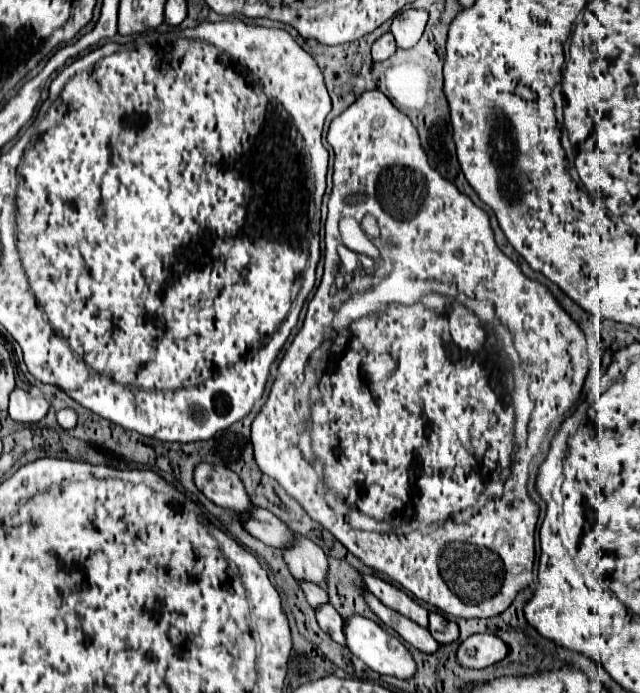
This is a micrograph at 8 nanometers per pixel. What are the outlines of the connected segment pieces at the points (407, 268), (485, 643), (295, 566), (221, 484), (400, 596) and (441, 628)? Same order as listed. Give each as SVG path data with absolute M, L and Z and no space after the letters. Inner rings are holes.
M370 90L370 92L364 92L364 94L362 94L362 96L360 96L360 98L358 98L358 100L356 100L356 102L354 102L354 104L352 104L352 106L350 106L350 108L348 108L348 110L344 110L344 112L342 112L342 114L340 114L340 116L338 116L338 118L334 118L334 120L332 120L332 124L330 124L330 130L328 130L328 142L330 142L330 146L334 146L334 156L336 156L336 158L334 158L334 186L332 186L332 194L330 194L330 200L328 200L328 218L326 218L326 236L324 236L324 244L326 244L326 254L324 254L324 256L326 256L326 266L324 266L324 276L322 276L322 282L320 282L320 286L318 286L318 290L316 290L316 294L314 294L314 298L312 298L312 300L310 300L310 302L308 302L308 312L306 312L306 318L304 318L304 324L302 324L302 328L300 328L300 330L298 330L298 334L296 334L296 336L294 336L294 340L292 340L292 346L290 346L290 348L288 348L288 350L286 350L286 354L284 354L284 356L282 356L282 360L280 360L280 364L278 364L278 376L276 376L276 378L274 378L274 382L272 382L272 388L270 388L270 394L268 394L268 400L266 400L266 402L264 402L264 406L262 406L262 408L260 408L260 412L258 412L258 414L256 414L256 418L254 418L254 422L252 422L252 430L250 430L250 432L252 432L252 434L250 434L250 442L252 442L252 446L254 446L254 460L256 460L256 464L258 464L258 468L260 468L260 470L262 470L262 472L264 472L264 474L266 474L266 476L270 476L270 478L274 478L274 480L276 480L276 482L278 482L278 484L280 484L280 486L282 486L282 488L284 488L284 490L286 490L286 492L288 492L288 494L290 494L290 496L292 496L292 498L294 498L294 500L296 500L296 502L298 502L298 504L300 504L300 506L302 506L302 508L304 508L304 510L306 510L306 512L308 512L308 516L310 516L310 518L312 518L312 520L316 520L316 522L320 522L320 524L322 524L322 526L324 526L324 528L326 528L326 530L330 530L330 532L332 532L332 536L334 536L334 538L336 538L336 540L340 540L340 542L342 542L342 544L344 544L344 546L346 546L346 548L348 548L348 552L352 552L352 554L354 554L354 556L356 556L356 558L360 558L360 560L362 560L362 562L364 562L364 564L366 564L366 566L368 566L368 568L372 568L372 570L376 570L376 572L382 572L382 574L386 574L386 576L390 576L390 578L392 578L392 580L394 580L394 582L398 582L398 584L400 584L400 586L402 586L402 588L406 588L406 590L410 590L410 592L412 592L412 594L414 594L414 596L416 596L416 598L420 598L420 600L424 600L424 602L428 602L428 604L432 604L432 606L436 606L436 608L438 608L438 610L442 610L442 612L446 612L446 614L452 614L452 616L455 616L455 617L458 617L458 618L466 618L466 619L472 619L472 618L478 618L478 619L480 619L480 618L482 618L482 619L486 619L486 618L492 618L492 616L498 616L498 614L502 614L502 612L504 612L504 610L506 610L506 608L510 608L510 604L512 604L512 602L514 602L514 598L516 598L516 596L518 596L518 594L520 594L520 592L522 592L522 590L524 590L524 588L528 588L528 586L530 586L530 584L532 584L532 564L534 564L534 572L535 572L535 570L536 570L536 566L538 566L538 564L539 564L539 559L540 559L540 556L541 556L541 546L540 546L540 538L539 538L539 530L540 530L540 526L541 526L541 524L542 524L542 522L543 522L543 520L544 520L544 518L545 518L545 515L546 515L546 503L545 503L545 502L544 502L544 501L543 501L543 500L542 500L542 499L541 499L541 498L540 498L540 496L539 496L539 494L538 494L538 493L536 493L536 490L535 490L535 487L534 487L534 485L529 485L529 487L528 487L528 488L527 488L527 487L526 487L526 485L527 485L527 482L528 482L528 479L529 479L529 470L530 470L530 469L531 469L531 468L530 468L530 467L531 467L531 466L532 466L532 465L538 465L538 466L539 466L539 465L540 465L540 464L542 464L542 463L543 463L543 461L544 461L544 460L545 460L545 459L546 459L546 457L547 457L547 455L548 455L548 453L549 453L549 450L550 450L550 444L551 444L551 441L552 441L552 439L553 439L553 437L554 437L554 436L555 436L555 434L556 434L556 433L557 433L557 431L558 431L558 429L559 429L559 428L560 428L560 424L562 424L562 422L564 422L564 418L566 418L566 414L564 414L564 412L568 412L568 410L570 410L570 408L572 408L572 404L574 404L574 402L576 402L576 400L578 400L578 396L580 396L580 392L582 392L582 386L584 386L584 380L586 380L586 376L588 376L588 372L590 372L590 356L588 356L588 344L586 344L586 338L584 338L584 332L582 332L582 330L580 330L580 328L578 328L578 326L576 326L576 322L574 322L574 320L572 320L572 318L570 318L570 316L568 316L568 314L566 314L566 312L564 312L564 308L562 308L562 306L560 306L560 304L558 304L558 302L556 302L556 298L552 298L552 294L548 294L548 290L546 290L546 288L544 288L544 286L542 286L542 284L540 284L540 282L534 282L534 280L530 280L530 278L526 278L526 276L524 276L524 274L522 274L522 272L520 272L520 268L518 268L518 266L516 266L516 264L514 264L514 262L512 262L512 260L510 260L510 258L508 258L508 256L506 256L506 254L504 254L504 252L502 252L502 250L500 250L500 248L498 248L498 246L496 246L496 242L494 242L494 234L492 234L492 228L490 228L490 216L488 216L488 212L484 212L484 210L482 210L482 208L478 208L478 206L474 206L474 204L472 204L472 200L470 200L470 198L468 198L468 196L466 196L466 194L462 194L462 192L460 192L460 190L458 190L458 188L456 188L456 186L454 186L454 184L452 184L452 182L448 182L448 180L446 180L446 178L442 178L442 176L440 176L440 172L438 172L438 170L434 170L434 168L432 168L432 166L430 166L430 164L428 164L428 158L426 158L426 154L424 154L424 148L422 148L422 144L420 144L420 136L418 136L418 130L416 130L416 128L414 128L414 124L412 124L412 122L410 122L410 118L408 118L408 116L406 116L406 114L404 114L404 112L402 112L402 110L398 110L398 108L396 108L396 106L394 106L394 104L392 104L392 100L390 100L390 98L388 98L388 96L386 96L386 94L384 94L384 92L380 92L380 90ZM366 214L372 214L372 216L374 216L374 218L376 218L376 220L378 220L378 228L380 228L380 236L378 236L378 238L376 238L376 246L378 246L378 248L380 248L380 254L382 254L382 258L388 258L388 260L390 260L390 262L392 262L392 264L396 264L396 265L395 265L395 266L394 266L394 268L395 268L395 269L396 269L396 270L392 270L392 272L388 272L388 274L386 274L386 276L384 276L384 278L382 278L382 282L380 282L380 284L374 284L374 286L371 286L371 285L370 285L370 286L359 286L359 285L358 285L358 283L353 283L353 284L351 284L351 285L352 285L352 287L349 287L349 286L348 286L348 285L349 285L349 284L348 284L348 282L347 282L347 281L344 281L344 280L343 280L343 279L342 279L342 278L341 278L341 277L334 277L334 276L332 276L332 264L334 264L334 262L336 262L336 260L338 260L338 252L336 252L336 248L338 248L338 244L340 244L340 232L338 232L338 222L340 222L340 218L342 218L342 216L354 216L354 218L356 218L356 220L358 220L358 222L360 222L360 220L362 220L362 218L364 218L364 216L366 216ZM412 278L438 278L438 280L444 280L444 282L448 282L448 284L456 284L456 286L458 286L458 292L464 292L464 294L466 294L466 296L470 296L470 298L478 298L478 300L480 300L480 298L488 298L488 300L492 300L492 302L494 302L494 304L496 304L496 316L500 316L500 322L502 322L502 324L506 324L506 326L508 326L508 328L510 328L510 330L512 330L512 333L511 333L511 331L510 331L510 330L509 330L509 329L508 329L508 328L505 328L505 327L504 327L504 326L498 326L498 328L497 328L497 330L496 330L496 338L494 338L494 336L492 336L492 334L490 334L490 332L486 332L486 328L484 328L484 324L482 324L482 322L480 322L480 320L478 320L478 318L476 318L476 316L474 316L474 314L472 314L472 312L470 312L470 310L468 310L468 308L466 308L466 306L462 306L462 304L452 304L452 310L450 310L450 312L448 312L448 310L446 310L446 302L448 302L448 298L450 298L450 297L453 297L453 296L454 296L454 294L455 294L455 293L456 293L456 292L457 292L457 289L456 289L456 287L454 287L454 286L452 286L452 287L450 287L450 286L449 286L449 285L447 285L447 284L445 284L445 283L442 283L442 282L440 282L440 281L437 281L437 280L432 280L432 281L421 281L421 280L413 280L413 279L412 279ZM423 286L425 286L425 287L433 287L433 292L430 292L430 294L426 294L426 296L422 296L422 287L423 287ZM348 288L360 288L360 290L358 290L358 294L352 294L352 296L350 296L350 298L348 298L348 297L349 297L349 295L351 295L351 294L350 294L350 292L346 292L346 290L348 290ZM386 306L388 306L388 312L386 312L386 314L384 314L384 316L382 316L382 318L362 318L362 316L368 316L368 314L376 314L376 316L380 316L380 314L382 314L382 310L384 310L384 308L386 308ZM332 322L334 322L334 328L336 328L336 330L338 330L338 332L334 332L334 334L332 334L332 340L330 340L330 342L332 342L332 350L331 350L331 344L330 344L330 342L326 342L326 340L328 340L328 338L330 338L330 332L332 332ZM312 348L319 348L319 349L317 349L317 350L315 350L315 351L314 351L314 352L313 352L313 353L312 353L312 354L311 354L311 356L310 356L310 358L309 358L309 362L308 362L308 368L307 368L307 370L306 370L306 372L305 372L305 381L304 381L304 383L303 383L303 384L302 384L302 380L304 380L304 368L306 368L306 358L308 358L308 352L312 352ZM514 444L516 444L516 448L515 448L515 451L514 451L514 453L513 453L513 456L512 456L512 460L511 460L511 465L510 465L510 466L509 466L509 467L508 467L508 468L509 468L509 469L510 469L510 470L512 470L512 480L508 480L508 482L506 482L506 486L504 486L504 482L503 482L503 480L499 480L499 481L493 481L493 480L494 480L494 478L500 478L500 470L502 470L502 466L508 466L508 464L510 464L510 452L512 452L512 448L514 448ZM334 492L336 492L336 496L338 496L338 500L342 500L342 502L346 502L346 504L350 504L350 506L356 506L356 508L358 508L358 510L360 510L360 512L364 512L364 514L366 514L366 516L370 516L370 518L374 518L374 520L378 520L378 522L386 522L386 524L388 524L388 526L390 526L390 528L392 528L392 530L396 530L396 528L400 528L400 524L404 524L404 522L410 522L410 520L414 520L414 518L416 518L416 520L420 520L420 522L424 522L424 524L426 524L426 526L434 526L434 524L438 524L438 522L446 522L446 520L448 520L448 516L450 516L450 514L456 514L456 512L462 512L462 510L466 510L466 508L472 508L472 506L474 506L474 504L476 504L476 505L475 505L475 507L474 507L474 510L475 510L475 511L476 511L476 514L472 514L472 518L470 518L470 520L468 520L468 524L464 524L464 526L458 526L458 524L452 524L452 522L450 522L450 520L448 520L448 522L446 522L446 524L444 524L444 528L440 528L440 530L436 530L436 532L430 532L430 534L426 534L426 536L424 536L424 538L396 538L396 536L394 536L394 534L378 534L378 532L350 532L350 526L348 526L348 524L346 524L346 520L344 520L344 518L342 518L342 516L336 516L336 514L334 514L334 510L333 510L333 509L332 509L332 508L331 508L331 507L330 507L330 506L329 506L329 505L328 505L328 503L327 503L327 500L326 500L326 494L327 494L327 493L334 493ZM501 495L502 495L502 498L494 498L494 502L492 502L492 504L486 504L486 500L487 500L487 497L488 497L488 496L496 496L496 497L498 497L498 496L501 496Z
M474 634L460 644L458 662L466 668L486 668L506 658L508 646L494 634Z
M296 534L296 544L284 550L284 560L296 580L312 582L318 586L326 586L328 576L328 556L324 550L312 540Z
M198 464L194 472L194 482L198 490L204 492L214 504L234 510L236 514L246 514L254 508L242 480L226 466Z
M364 576L364 582L368 590L388 608L400 612L402 616L414 620L418 626L428 626L428 610L422 608L418 602L414 602L404 590L376 578L376 576Z
M430 614L430 626L428 626L430 634L440 642L440 644L452 644L458 640L460 630L458 624L452 620L444 620L442 614Z

